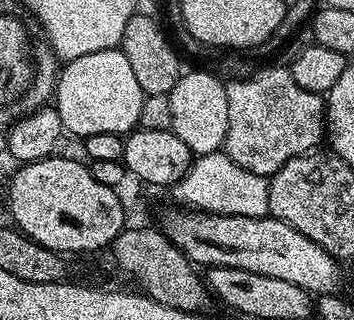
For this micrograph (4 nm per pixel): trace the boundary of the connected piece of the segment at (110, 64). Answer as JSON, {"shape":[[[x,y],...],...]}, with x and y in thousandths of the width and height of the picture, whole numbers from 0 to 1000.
{"shape":[[[339,153],[246,166],[246,178],[212,178],[169,213],[155,275],[155,344],[172,369],[175,400],[220,428],[268,416],[325,416],[350,425],[395,388],[398,344],[410,313],[410,281],[393,266],[379,222]]]}

